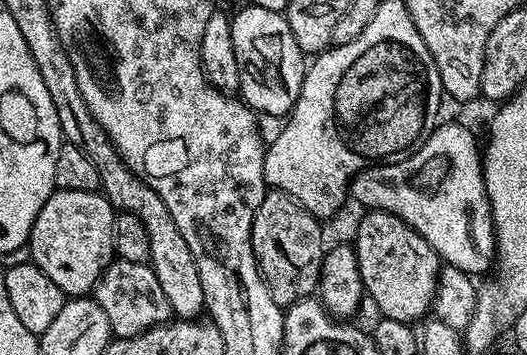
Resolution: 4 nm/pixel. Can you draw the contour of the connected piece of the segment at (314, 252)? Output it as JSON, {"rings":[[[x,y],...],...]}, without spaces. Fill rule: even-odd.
{"rings":[[[271,189],[264,196],[260,208],[256,208],[254,219],[252,220],[252,252],[258,265],[258,271],[262,273],[264,284],[272,296],[272,300],[283,308],[291,306],[293,302],[298,302],[302,298],[309,298],[318,289],[318,277],[322,271],[322,230],[319,219],[302,207],[294,198],[283,194],[281,190]]]}

